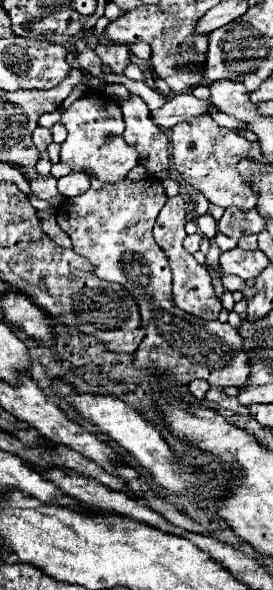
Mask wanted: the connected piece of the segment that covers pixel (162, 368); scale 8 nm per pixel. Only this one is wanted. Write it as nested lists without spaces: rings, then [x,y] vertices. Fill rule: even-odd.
[[[90,178],[90,184],[88,192],[64,200],[56,212],[56,222],[72,238],[74,252],[92,262],[98,278],[122,284],[134,296],[146,336],[134,352],[132,366],[154,368],[160,380],[174,380],[176,384],[202,378],[210,386],[244,386],[250,372],[238,330],[218,320],[200,320],[172,304],[168,258],[152,236],[156,216],[168,200],[160,180],[134,182],[126,178],[116,184],[102,184]]]

